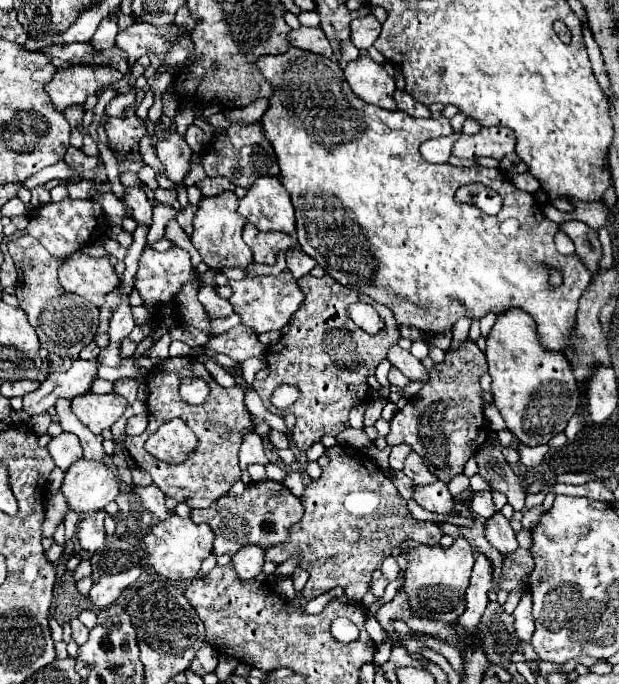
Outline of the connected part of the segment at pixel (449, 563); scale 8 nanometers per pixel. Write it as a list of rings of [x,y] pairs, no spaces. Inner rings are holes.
[[[460,536],[446,550],[442,550],[442,546],[426,546],[408,540],[402,544],[402,550],[408,552],[404,590],[408,592],[410,600],[414,600],[414,608],[422,616],[454,622],[454,618],[462,614],[462,606],[466,606],[466,588],[470,586],[470,572],[474,566],[474,552],[468,540]]]

